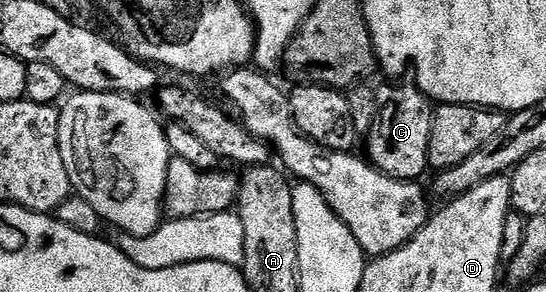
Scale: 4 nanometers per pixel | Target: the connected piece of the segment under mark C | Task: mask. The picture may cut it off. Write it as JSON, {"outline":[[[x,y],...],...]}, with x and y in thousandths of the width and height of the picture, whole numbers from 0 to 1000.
{"outline":[[[764,291],[751,295],[707,295],[690,312],[692,394],[681,414],[679,445],[667,462],[670,486],[668,538],[678,565],[687,568],[698,596],[709,596],[734,623],[755,623],[771,613],[771,596],[784,582],[784,479],[791,466],[791,411],[795,408],[797,366],[789,339],[782,336]]]}

